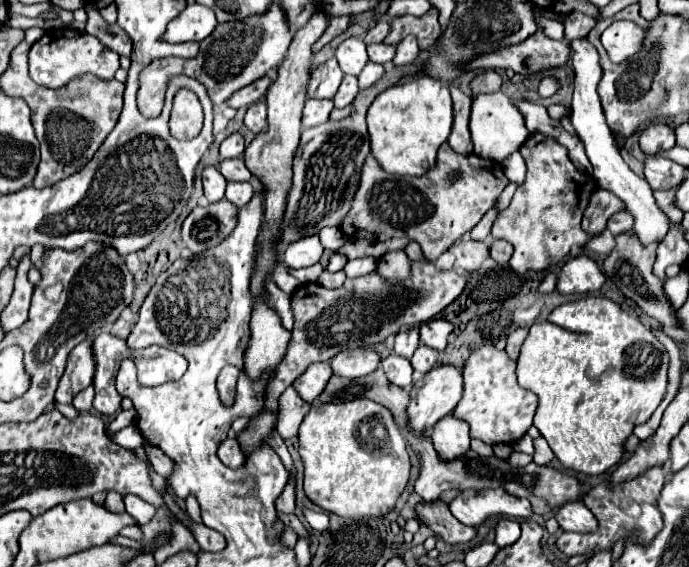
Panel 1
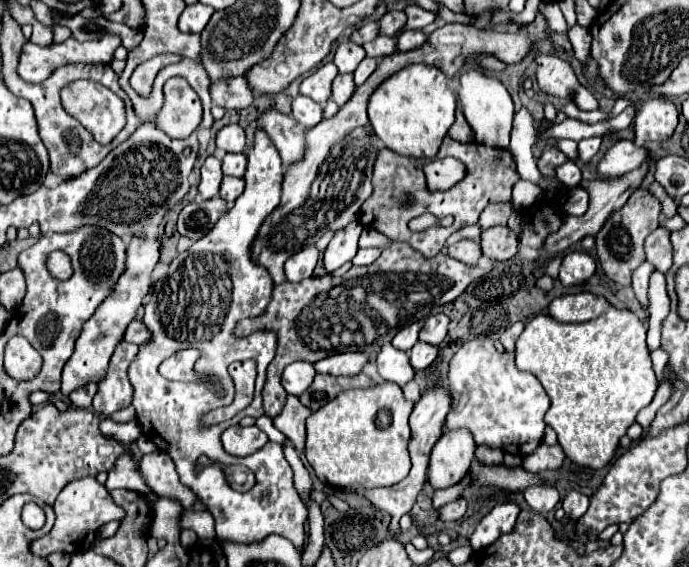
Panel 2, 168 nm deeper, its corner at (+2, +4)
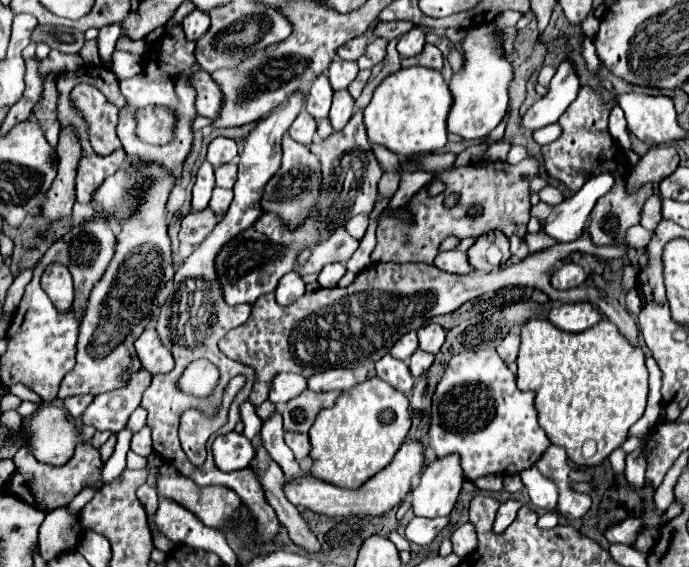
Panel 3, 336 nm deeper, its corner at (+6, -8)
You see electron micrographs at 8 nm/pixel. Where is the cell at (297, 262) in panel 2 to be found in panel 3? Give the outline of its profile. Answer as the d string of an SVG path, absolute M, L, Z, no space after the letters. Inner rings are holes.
M289 272L279 280L279 286L275 290L275 300L281 306L293 304L297 298L305 294L305 282L297 272Z

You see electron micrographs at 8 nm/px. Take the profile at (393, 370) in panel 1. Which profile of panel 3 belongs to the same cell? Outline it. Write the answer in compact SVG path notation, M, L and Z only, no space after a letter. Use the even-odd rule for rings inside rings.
M391 354L383 356L375 366L379 378L369 378L351 390L341 392L335 404L321 410L315 418L309 430L313 476L321 476L321 480L329 480L343 488L359 488L369 476L385 468L401 448L411 428L409 400L405 394L413 388L413 376L407 362L397 360Z

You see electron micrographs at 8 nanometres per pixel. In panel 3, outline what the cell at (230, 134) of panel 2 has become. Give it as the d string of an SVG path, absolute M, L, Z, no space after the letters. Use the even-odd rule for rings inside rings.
M219 136L219 138L211 140L211 144L207 148L207 162L211 162L213 168L217 168L221 164L227 164L227 162L231 162L235 158L237 158L235 140L225 138L225 136Z

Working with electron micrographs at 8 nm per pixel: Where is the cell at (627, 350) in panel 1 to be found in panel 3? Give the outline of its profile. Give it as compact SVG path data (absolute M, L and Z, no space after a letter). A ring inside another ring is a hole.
M589 302L561 304L549 312L549 320L533 318L521 328L521 346L519 346L519 356L517 356L517 366L519 366L517 388L535 392L535 410L537 410L539 426L545 430L547 438L553 444L565 448L569 460L585 468L597 466L627 440L627 430L645 412L647 390L649 390L645 354L639 348L633 348L617 332L615 324L609 324L609 320L605 318L601 320L599 310L591 306Z

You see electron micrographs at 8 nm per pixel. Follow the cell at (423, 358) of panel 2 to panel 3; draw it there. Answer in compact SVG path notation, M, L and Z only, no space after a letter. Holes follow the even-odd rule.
M415 350L413 356L409 358L409 370L413 376L421 376L423 372L429 370L429 366L433 364L433 354L429 352L423 352L423 350Z

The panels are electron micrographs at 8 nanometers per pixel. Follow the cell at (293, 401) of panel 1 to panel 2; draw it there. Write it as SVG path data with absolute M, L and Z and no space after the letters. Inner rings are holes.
M287 396L283 412L277 418L273 418L275 428L281 430L299 452L303 452L305 448L305 418L309 414L311 410L303 406L297 396Z

